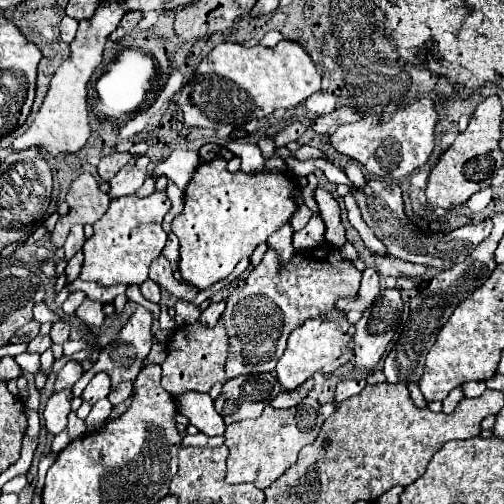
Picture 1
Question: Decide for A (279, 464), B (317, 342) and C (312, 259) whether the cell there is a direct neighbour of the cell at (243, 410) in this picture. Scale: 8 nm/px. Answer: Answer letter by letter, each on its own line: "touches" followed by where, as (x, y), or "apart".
A: touches (249, 418)
B: touches (278, 381)
C: touches (251, 373)

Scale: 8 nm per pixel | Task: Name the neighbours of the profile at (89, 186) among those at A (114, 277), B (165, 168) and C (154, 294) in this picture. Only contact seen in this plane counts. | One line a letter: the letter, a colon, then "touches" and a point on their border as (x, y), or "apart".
A: touches (102, 214)
B: apart
C: apart

